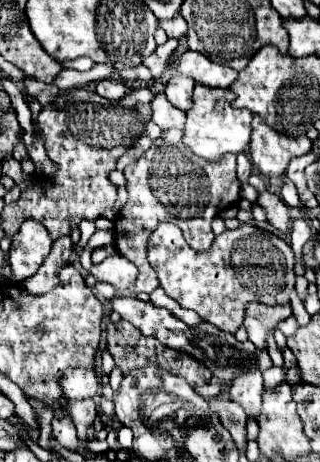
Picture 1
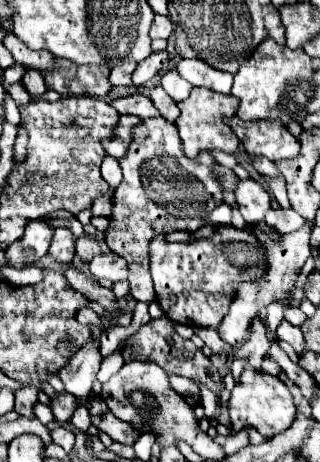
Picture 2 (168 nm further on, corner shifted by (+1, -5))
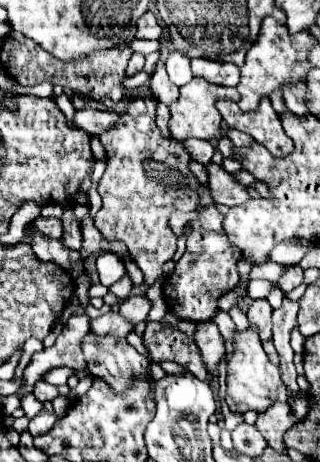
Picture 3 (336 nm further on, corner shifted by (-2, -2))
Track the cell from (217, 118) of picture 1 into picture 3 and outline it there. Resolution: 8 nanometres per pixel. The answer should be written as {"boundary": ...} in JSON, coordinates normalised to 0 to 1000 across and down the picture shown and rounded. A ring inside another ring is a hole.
{"boundary":[[[603,167],[597,180],[572,184],[559,214],[528,227],[528,236],[534,236],[534,262],[528,262],[534,297],[553,301],[553,305],[578,305],[578,301],[597,301],[597,297],[641,301],[641,305],[684,305],[703,292],[691,245],[672,236],[678,214],[691,214],[691,201],[684,201],[691,193],[703,193],[703,188],[659,184],[659,180],[647,180],[622,167]],[[584,288],[616,288],[616,292],[584,292]]]}

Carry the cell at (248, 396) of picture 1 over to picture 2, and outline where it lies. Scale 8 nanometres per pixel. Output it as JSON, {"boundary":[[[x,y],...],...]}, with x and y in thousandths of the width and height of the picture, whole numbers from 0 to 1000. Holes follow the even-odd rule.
{"boundary":[[[800,684],[788,693],[775,736],[756,745],[756,753],[744,753],[731,762],[731,775],[725,775],[725,810],[731,810],[731,818],[738,823],[750,818],[750,801],[763,801],[763,788],[813,797],[838,753],[844,753],[844,727],[838,727],[831,701],[825,701],[825,693],[813,684]]]}

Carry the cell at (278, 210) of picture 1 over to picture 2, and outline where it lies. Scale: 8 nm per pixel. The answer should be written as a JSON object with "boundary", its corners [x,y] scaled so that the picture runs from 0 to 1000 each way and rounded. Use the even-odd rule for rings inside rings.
{"boundary":[[[788,385],[744,390],[731,424],[738,424],[738,442],[769,481],[813,481],[844,450],[838,411],[819,398],[794,394]]]}

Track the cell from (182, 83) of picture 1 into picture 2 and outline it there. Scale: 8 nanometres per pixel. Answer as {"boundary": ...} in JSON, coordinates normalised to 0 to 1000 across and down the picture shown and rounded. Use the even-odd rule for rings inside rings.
{"boundary":[[[556,152],[513,156],[506,160],[506,186],[538,208],[538,216],[550,216],[550,221],[575,216],[575,208],[588,208],[588,199],[600,195],[600,186],[556,160]]]}

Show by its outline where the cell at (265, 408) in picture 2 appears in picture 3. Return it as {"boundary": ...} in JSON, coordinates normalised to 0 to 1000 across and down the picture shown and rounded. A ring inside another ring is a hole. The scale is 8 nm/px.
{"boundary":[[[778,708],[766,716],[741,716],[728,734],[734,768],[709,768],[709,877],[728,894],[828,894],[859,868],[897,864],[897,842],[878,825],[872,799],[841,781],[834,764],[822,760],[822,747],[809,738],[809,725],[797,721],[797,708]]]}

